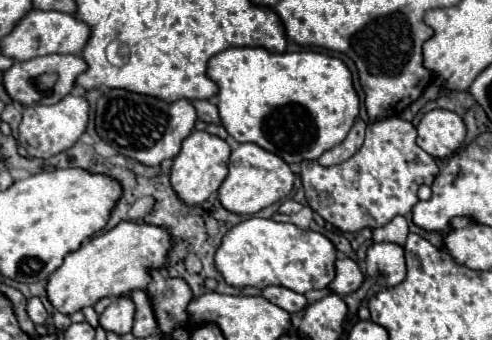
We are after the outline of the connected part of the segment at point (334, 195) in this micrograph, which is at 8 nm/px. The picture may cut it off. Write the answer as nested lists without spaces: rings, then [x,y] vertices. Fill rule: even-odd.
[[[387,117],[367,125],[363,147],[345,163],[321,167],[317,161],[301,163],[301,181],[309,207],[343,233],[365,227],[383,227],[397,215],[407,215],[419,201],[419,185],[431,185],[439,167],[417,143],[417,131],[409,121]]]

